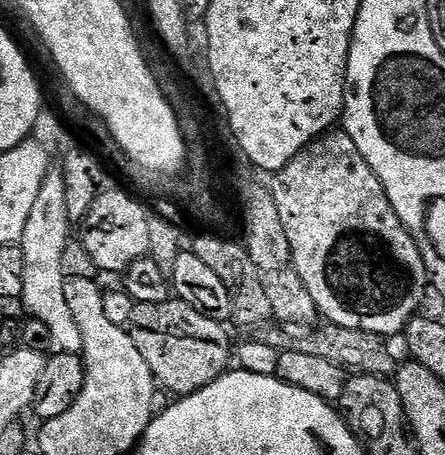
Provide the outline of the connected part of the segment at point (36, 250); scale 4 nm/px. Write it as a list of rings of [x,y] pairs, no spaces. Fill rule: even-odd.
[[[60,169],[49,170],[42,181],[42,189],[38,189],[38,197],[30,208],[30,218],[26,221],[26,229],[22,233],[18,246],[22,249],[22,293],[19,302],[29,312],[31,318],[48,325],[53,344],[61,352],[69,355],[80,355],[82,335],[78,333],[78,325],[74,317],[70,317],[70,305],[66,305],[64,292],[65,277],[62,273],[62,253],[70,241],[70,224],[66,213],[66,181]]]

